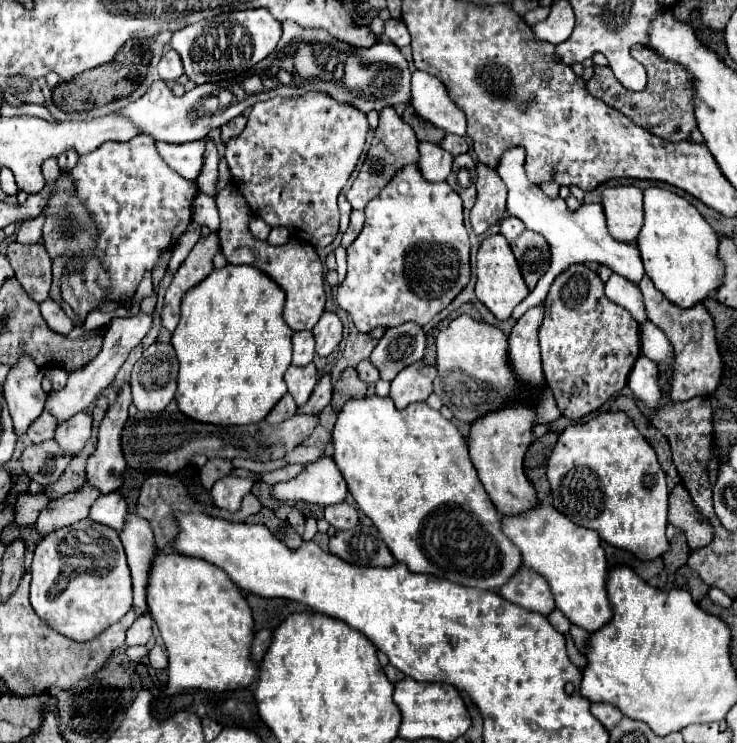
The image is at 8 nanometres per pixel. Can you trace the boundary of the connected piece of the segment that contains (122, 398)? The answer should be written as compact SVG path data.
M125 380L119 396L113 400L113 404L109 406L105 418L101 420L97 450L93 452L93 456L87 462L87 480L91 484L95 484L101 490L101 494L109 494L109 492L117 490L123 484L123 472L125 472L127 464L125 464L125 458L123 458L123 452L121 452L119 436L121 436L121 430L123 430L123 426L127 422L127 410L129 410L129 406L131 406L131 384L129 384L129 380Z

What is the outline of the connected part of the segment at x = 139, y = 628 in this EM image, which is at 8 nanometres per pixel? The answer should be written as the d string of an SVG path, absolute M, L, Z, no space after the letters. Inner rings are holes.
M149 614L137 618L133 626L127 630L127 646L137 646L137 644L147 644L151 638L151 626L153 620Z

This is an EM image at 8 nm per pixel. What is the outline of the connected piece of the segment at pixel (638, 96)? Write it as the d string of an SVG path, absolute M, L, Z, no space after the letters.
M639 44L633 46L631 56L637 62L641 62L647 70L647 86L641 92L629 92L613 78L611 68L601 68L601 66L595 66L595 76L587 82L587 90L595 98L603 100L605 104L611 104L615 110L625 114L629 120L633 120L641 128L647 128L651 134L671 140L671 142L687 140L691 130L697 126L695 114L693 114L695 108L693 108L691 72L687 72L685 66L679 66L677 62L661 58L655 50L651 50L647 46L639 46Z

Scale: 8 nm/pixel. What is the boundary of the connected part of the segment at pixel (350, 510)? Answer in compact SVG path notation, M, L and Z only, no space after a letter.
M341 502L325 508L325 520L337 530L347 530L347 528L355 528L355 524L359 522L359 514L355 506Z

